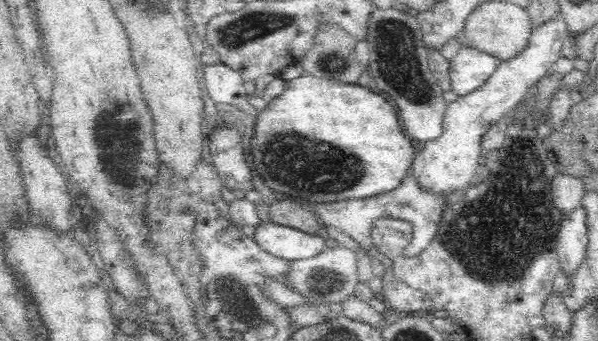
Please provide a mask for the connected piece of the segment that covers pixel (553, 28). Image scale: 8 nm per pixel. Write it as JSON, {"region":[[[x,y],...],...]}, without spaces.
{"region":[[[559,16],[537,27],[527,48],[518,57],[500,62],[488,81],[479,89],[447,103],[442,115],[441,133],[435,139],[423,142],[423,147],[415,153],[412,161],[413,172],[426,185],[426,189],[451,194],[471,185],[484,152],[483,135],[492,123],[513,110],[529,87],[535,85],[545,75],[545,71],[561,57],[561,46],[569,35],[571,33],[567,30],[566,23]]]}

